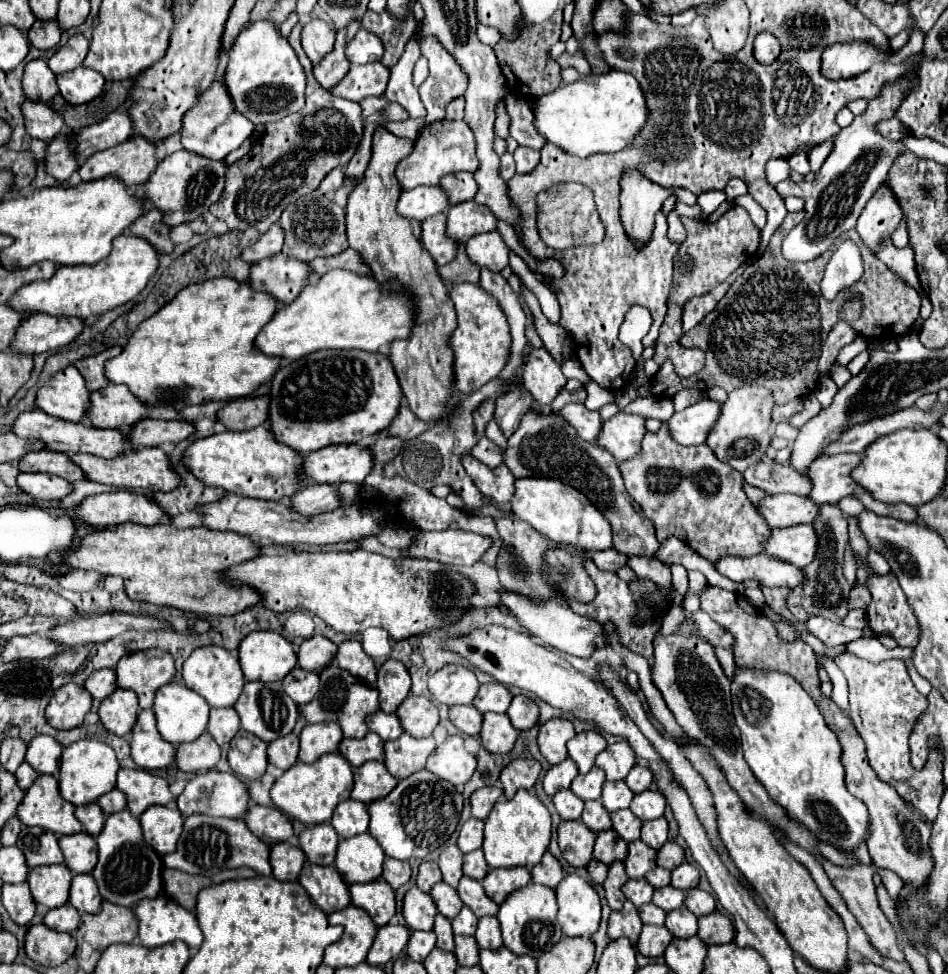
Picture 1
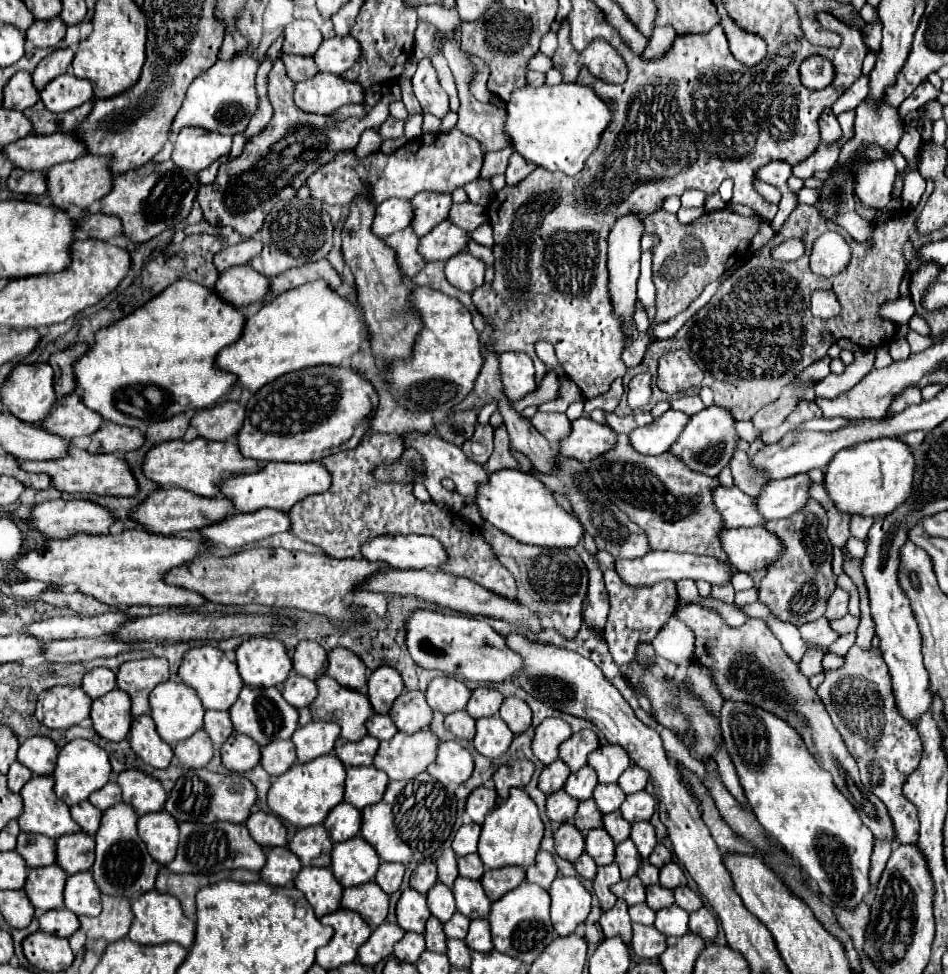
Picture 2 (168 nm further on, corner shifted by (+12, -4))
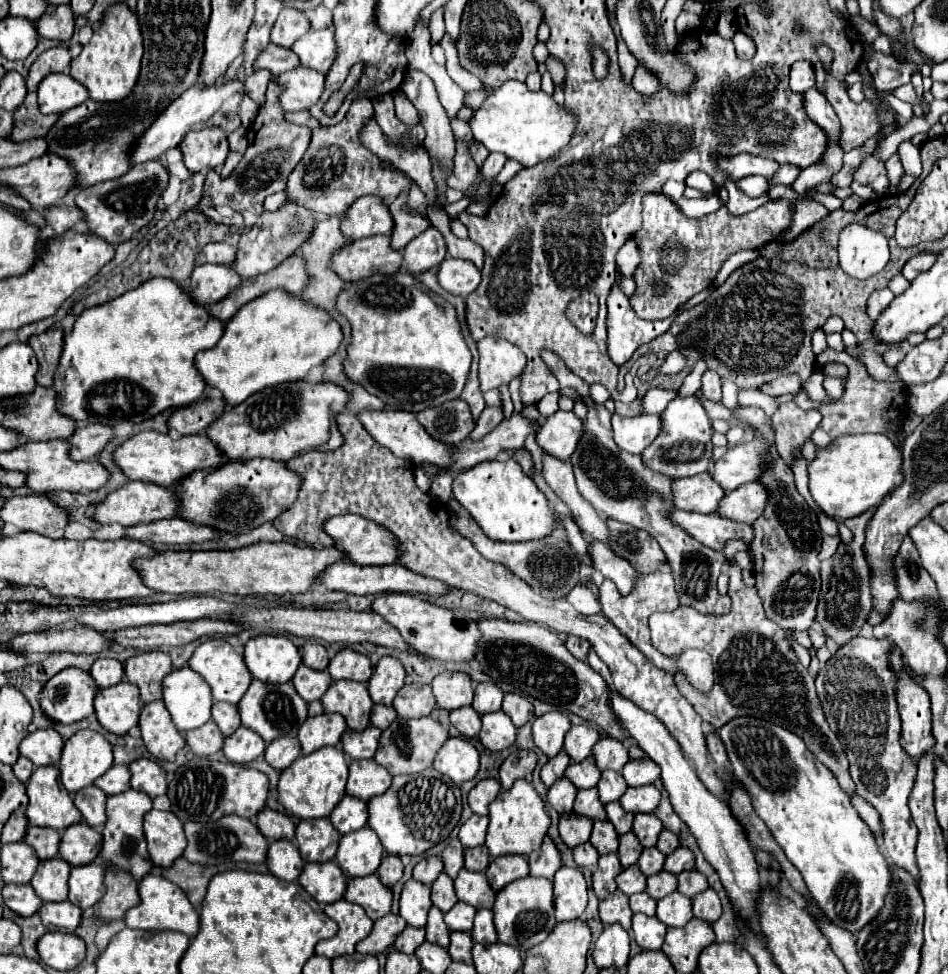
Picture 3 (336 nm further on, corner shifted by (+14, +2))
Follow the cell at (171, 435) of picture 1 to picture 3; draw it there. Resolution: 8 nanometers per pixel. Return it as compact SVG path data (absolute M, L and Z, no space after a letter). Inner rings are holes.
M92 423L86 427L78 427L70 439L70 457L76 461L94 459L100 451L114 439L114 429L110 425Z

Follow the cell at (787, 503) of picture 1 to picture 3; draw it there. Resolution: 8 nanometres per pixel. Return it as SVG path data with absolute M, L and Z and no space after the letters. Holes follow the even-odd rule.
M710 473L678 479L672 485L674 489L674 505L682 511L696 511L696 513L712 513L714 507L722 501L722 487L710 479Z

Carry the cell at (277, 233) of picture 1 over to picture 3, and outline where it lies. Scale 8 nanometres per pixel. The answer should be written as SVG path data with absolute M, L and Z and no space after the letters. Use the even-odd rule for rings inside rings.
M208 243L196 257L198 265L204 263L218 263L218 265L230 265L234 263L234 245L230 243Z

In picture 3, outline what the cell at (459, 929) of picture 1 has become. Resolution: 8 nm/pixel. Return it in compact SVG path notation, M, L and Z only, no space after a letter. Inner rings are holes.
M456 903L444 915L444 921L446 921L450 931L470 931L472 929L472 921L474 921L474 913L476 913L474 907L470 907L466 903Z

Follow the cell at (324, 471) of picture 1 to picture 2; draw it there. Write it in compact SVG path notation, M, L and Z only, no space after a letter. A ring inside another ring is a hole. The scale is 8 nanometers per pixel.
M268 463L258 473L244 473L244 475L236 475L232 479L220 481L218 489L220 489L222 497L226 497L234 503L238 513L252 513L252 511L258 511L264 507L288 513L298 501L306 499L308 495L322 493L324 489L328 489L328 485L330 485L328 473L324 473L324 465L320 465L320 463L304 463L304 465Z

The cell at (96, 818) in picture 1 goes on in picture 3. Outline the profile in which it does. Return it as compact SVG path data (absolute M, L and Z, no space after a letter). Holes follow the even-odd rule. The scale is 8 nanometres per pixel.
M90 785L90 787L82 789L82 791L78 791L78 793L74 795L74 805L78 807L78 811L82 813L84 821L86 821L90 827L100 829L100 827L104 825L104 821L106 821L106 815L104 815L106 795L104 795L98 787Z

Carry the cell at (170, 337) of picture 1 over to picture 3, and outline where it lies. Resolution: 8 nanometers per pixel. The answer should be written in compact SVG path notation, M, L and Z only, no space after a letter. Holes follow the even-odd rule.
M162 277L142 283L138 289L132 289L114 301L86 309L76 319L72 333L64 337L60 365L54 375L58 411L72 417L78 425L90 425L96 421L116 425L120 421L142 423L166 409L198 401L204 395L206 381L194 367L194 355L212 349L224 335L224 327L226 323L214 319L204 305L194 303L186 289L172 279Z

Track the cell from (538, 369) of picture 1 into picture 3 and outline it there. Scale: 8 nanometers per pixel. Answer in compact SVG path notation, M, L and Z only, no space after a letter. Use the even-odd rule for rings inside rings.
M484 337L482 341L478 341L478 353L478 377L482 391L508 385L514 377L520 377L526 367L526 355L522 355L522 351L514 347L514 343L508 343L500 337Z

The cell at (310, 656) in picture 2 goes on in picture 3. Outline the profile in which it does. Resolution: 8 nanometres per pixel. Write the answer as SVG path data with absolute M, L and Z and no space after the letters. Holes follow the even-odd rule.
M308 641L304 647L302 647L302 663L310 669L318 669L318 671L324 671L328 667L328 651L324 645L320 643L314 643L314 641Z

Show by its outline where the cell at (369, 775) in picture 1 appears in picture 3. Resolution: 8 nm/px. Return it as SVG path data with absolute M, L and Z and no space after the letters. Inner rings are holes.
M374 759L352 761L346 793L362 801L368 801L370 797L382 795L390 787L390 781L392 781L392 775Z

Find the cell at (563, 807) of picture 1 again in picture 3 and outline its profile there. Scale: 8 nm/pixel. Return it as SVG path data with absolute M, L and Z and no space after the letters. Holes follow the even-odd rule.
M562 777L560 781L556 781L550 789L548 789L548 803L560 813L568 813L572 811L572 805L574 805L574 799L576 799L576 787L566 779Z

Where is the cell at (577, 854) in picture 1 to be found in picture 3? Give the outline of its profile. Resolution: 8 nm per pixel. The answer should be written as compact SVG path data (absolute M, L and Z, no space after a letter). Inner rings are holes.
M564 813L560 815L560 837L562 841L574 849L578 847L580 843L586 843L590 839L590 833L592 833L592 821L586 819L586 817L580 817L580 815L574 815L574 813Z

